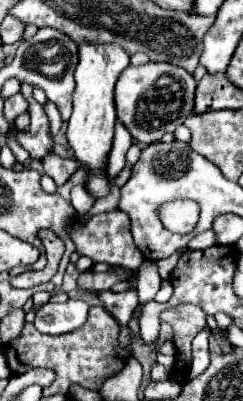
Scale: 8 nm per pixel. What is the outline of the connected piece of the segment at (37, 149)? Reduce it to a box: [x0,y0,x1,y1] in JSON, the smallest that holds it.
[16,86,54,158]

